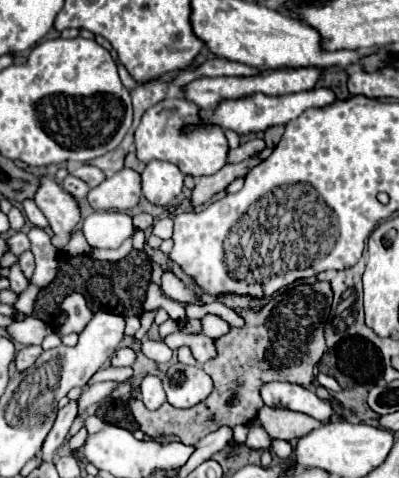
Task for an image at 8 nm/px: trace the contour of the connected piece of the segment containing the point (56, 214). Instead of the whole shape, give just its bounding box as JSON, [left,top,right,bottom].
[34,177,80,249]

